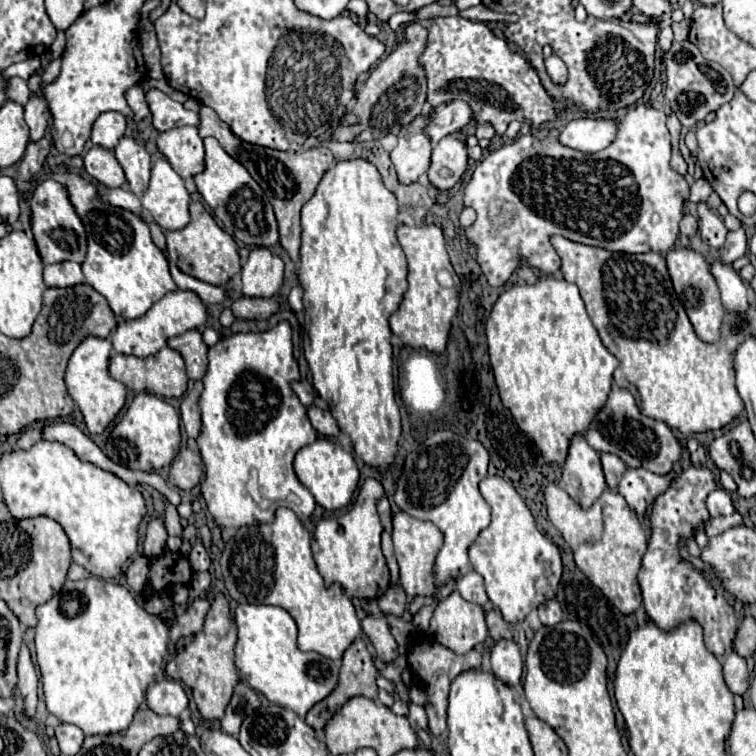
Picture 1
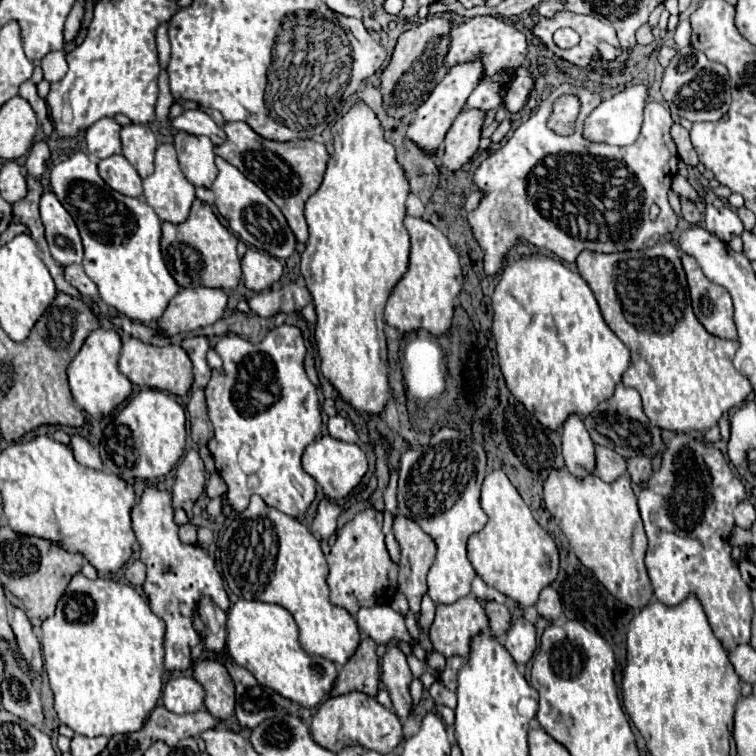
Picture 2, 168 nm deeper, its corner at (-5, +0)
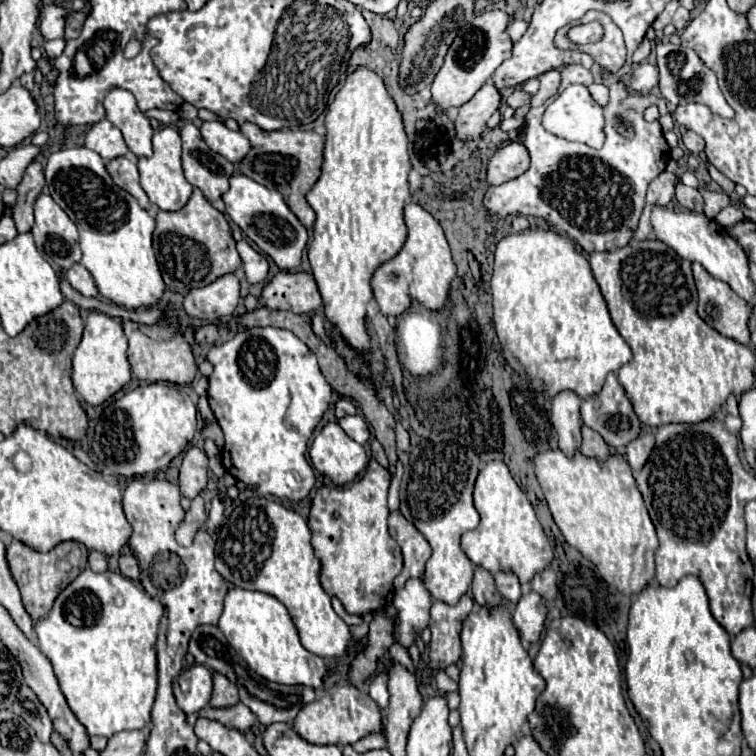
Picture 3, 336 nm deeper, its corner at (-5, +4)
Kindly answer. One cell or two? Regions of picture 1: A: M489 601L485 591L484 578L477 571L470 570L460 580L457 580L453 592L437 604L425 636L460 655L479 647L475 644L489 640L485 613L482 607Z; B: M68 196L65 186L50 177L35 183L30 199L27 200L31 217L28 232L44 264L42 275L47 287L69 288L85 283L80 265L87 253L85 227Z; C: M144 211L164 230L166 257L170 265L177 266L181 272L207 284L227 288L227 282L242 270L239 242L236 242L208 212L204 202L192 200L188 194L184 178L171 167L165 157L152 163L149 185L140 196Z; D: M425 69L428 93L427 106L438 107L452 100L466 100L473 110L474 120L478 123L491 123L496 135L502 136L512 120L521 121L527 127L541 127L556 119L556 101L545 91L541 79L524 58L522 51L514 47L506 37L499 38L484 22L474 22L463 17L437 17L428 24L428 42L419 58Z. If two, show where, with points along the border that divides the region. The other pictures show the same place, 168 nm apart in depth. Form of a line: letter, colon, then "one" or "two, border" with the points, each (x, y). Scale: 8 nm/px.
A: two, border (455, 589), (465, 599), (473, 601), (481, 607)
B: two, border (79, 264), (76, 261), (65, 260), (44, 265)
C: two, border (191, 199), (188, 203), (189, 220), (186, 224), (179, 229), (164, 231)
D: one

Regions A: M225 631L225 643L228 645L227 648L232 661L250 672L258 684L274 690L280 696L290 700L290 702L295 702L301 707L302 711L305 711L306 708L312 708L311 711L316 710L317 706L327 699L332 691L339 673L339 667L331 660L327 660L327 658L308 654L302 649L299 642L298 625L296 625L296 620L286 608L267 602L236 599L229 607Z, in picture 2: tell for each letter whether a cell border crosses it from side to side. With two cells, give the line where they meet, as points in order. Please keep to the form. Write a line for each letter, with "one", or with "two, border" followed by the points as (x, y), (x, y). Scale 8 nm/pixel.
A: one

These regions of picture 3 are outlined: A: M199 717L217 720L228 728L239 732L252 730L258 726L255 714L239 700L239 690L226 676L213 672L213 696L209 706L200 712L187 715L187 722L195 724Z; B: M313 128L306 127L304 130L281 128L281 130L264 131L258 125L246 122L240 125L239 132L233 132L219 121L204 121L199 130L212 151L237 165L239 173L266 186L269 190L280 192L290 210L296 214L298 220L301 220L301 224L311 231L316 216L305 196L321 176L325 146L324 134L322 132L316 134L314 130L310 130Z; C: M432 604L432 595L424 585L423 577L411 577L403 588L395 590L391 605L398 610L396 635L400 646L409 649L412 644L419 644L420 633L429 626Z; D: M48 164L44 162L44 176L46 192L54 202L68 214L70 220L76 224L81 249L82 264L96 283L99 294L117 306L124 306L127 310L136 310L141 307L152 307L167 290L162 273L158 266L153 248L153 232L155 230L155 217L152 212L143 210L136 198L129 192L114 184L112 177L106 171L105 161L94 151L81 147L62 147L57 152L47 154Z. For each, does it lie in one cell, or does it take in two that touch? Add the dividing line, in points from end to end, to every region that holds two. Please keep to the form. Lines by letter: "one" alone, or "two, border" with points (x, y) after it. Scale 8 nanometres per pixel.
A: two, border (239, 702), (230, 707), (213, 707), (209, 705)
B: two, border (239, 132), (247, 139), (250, 147), (238, 166)
C: one
D: one

